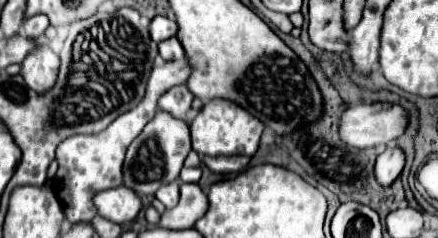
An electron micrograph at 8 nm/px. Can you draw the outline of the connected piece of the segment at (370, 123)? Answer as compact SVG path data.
M355 105L347 107L339 121L339 139L355 149L393 145L407 127L407 115L399 105Z

